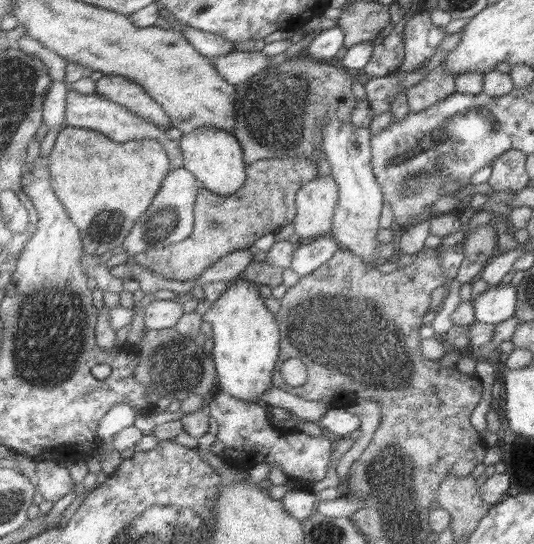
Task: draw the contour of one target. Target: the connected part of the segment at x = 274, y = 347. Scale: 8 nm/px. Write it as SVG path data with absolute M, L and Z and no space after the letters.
M241 278L231 281L219 300L204 314L204 320L213 327L218 388L239 400L264 404L263 394L273 388L273 374L281 354L282 333L276 314L267 310L264 298L259 296L259 284Z

